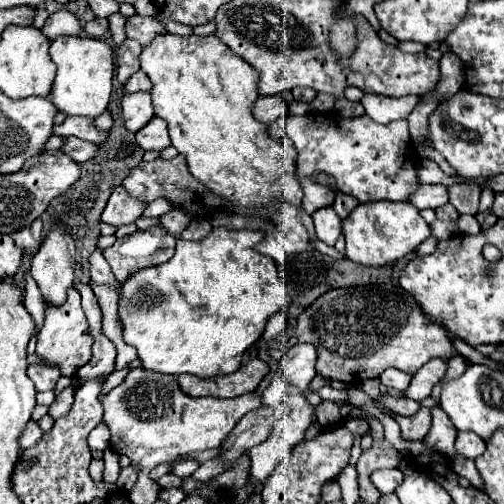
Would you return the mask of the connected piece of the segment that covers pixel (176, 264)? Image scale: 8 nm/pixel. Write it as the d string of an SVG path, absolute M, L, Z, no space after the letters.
M214 227L200 241L184 241L178 237L176 253L170 261L140 269L126 283L122 283L118 313L124 325L124 341L136 347L138 357L142 359L142 367L158 373L190 373L206 379L234 373L242 365L246 349L258 341L266 319L272 313L284 311L290 303L290 295L278 275L274 259L256 251L256 245L262 239L262 231L226 227Z

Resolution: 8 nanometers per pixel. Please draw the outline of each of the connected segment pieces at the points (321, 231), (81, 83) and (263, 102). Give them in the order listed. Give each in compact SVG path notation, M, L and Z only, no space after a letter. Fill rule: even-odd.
M326 207L326 209L318 209L314 215L314 229L316 229L316 237L320 241L324 241L326 245L334 247L336 239L340 237L340 231L342 231L342 221L340 217L336 215L336 211L332 207Z
M56 37L50 41L50 57L56 63L56 79L50 91L50 101L58 111L66 115L100 115L110 101L112 93L112 75L114 75L114 59L112 49L104 39L92 37Z
M260 95L252 105L252 115L262 123L272 123L272 121L278 121L288 115L288 105L284 103L284 99L280 95L278 97Z

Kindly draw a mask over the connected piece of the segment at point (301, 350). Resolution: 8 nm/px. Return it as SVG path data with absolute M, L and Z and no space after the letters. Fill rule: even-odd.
M310 343L294 345L282 361L282 375L286 387L296 387L298 391L306 391L316 375L314 365L316 365L316 347Z

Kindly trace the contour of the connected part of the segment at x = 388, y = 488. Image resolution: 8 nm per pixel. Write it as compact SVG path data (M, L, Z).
M378 469L370 475L370 481L376 485L376 489L382 495L394 493L394 489L402 483L402 479L404 479L404 475L400 469Z

